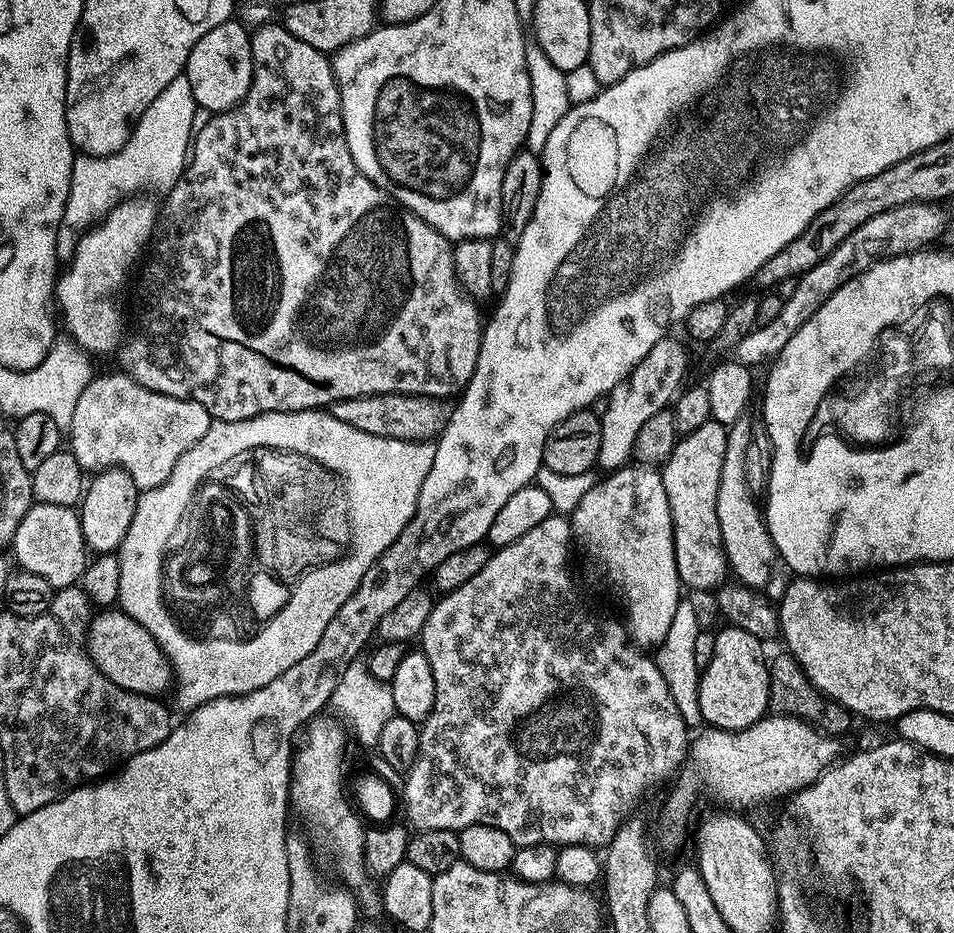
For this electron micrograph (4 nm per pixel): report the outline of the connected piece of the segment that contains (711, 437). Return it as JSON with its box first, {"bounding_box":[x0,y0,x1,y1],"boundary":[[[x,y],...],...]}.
{"bounding_box":[662,419,730,590],"boundary":[[[709,419],[694,432],[681,435],[670,458],[662,466],[664,489],[672,515],[674,558],[685,589],[716,590],[730,576],[722,530],[718,530],[718,478],[722,478],[722,457],[726,454],[727,437],[727,427]]]}

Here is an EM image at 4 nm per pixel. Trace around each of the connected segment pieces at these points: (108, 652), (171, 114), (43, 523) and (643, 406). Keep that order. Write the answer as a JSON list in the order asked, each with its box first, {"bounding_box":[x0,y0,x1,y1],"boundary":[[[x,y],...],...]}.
[{"bounding_box":[86,610,174,697],"boundary":[[[100,610],[88,621],[86,631],[86,647],[88,657],[94,662],[94,666],[114,686],[122,686],[122,690],[137,692],[143,696],[159,697],[160,692],[169,691],[174,673],[168,659],[164,657],[164,651],[158,642],[134,618],[130,618],[127,612],[119,610]]]},{"bounding_box":[56,75,198,262],"boundary":[[[184,75],[174,78],[150,106],[146,106],[146,114],[132,127],[132,136],[118,150],[109,156],[85,156],[77,155],[72,161],[72,173],[70,174],[70,194],[62,214],[62,222],[58,226],[56,235],[56,258],[60,262],[71,261],[76,253],[76,243],[85,232],[100,223],[112,209],[117,208],[124,200],[135,197],[137,193],[152,194],[148,192],[160,192],[167,194],[180,180],[180,176],[190,159],[190,145],[194,139],[194,129],[197,127],[198,109],[194,90],[190,90],[190,82]]]},{"bounding_box":[10,502,90,590],"boundary":[[[39,502],[33,503],[22,518],[12,539],[10,551],[16,555],[16,560],[20,563],[17,565],[23,571],[38,574],[38,578],[46,578],[53,590],[73,587],[90,559],[77,509]]]},{"bounding_box":[597,338,688,470],"boundary":[[[673,338],[658,341],[654,350],[634,366],[625,383],[619,384],[606,397],[608,409],[600,416],[602,446],[598,450],[597,465],[604,470],[623,468],[632,460],[634,438],[645,422],[659,412],[665,411],[676,400],[681,391],[680,383],[688,370],[688,352]]]}]

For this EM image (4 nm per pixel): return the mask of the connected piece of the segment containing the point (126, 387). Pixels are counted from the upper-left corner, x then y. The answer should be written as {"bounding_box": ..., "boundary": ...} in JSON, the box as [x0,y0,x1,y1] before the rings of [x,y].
{"bounding_box":[70,375,212,488],"boundary":[[[93,375],[86,390],[82,390],[78,406],[74,406],[70,451],[89,473],[119,466],[134,478],[137,488],[157,488],[170,478],[174,462],[206,434],[212,416],[198,402],[170,398],[134,382],[130,376],[115,375]]]}

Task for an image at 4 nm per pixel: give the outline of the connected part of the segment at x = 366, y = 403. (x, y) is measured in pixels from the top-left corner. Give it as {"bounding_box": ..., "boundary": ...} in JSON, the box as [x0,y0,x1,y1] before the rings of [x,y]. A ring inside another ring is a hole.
{"bounding_box":[330,392,450,442],"boundary":[[[383,392],[373,396],[359,396],[349,400],[338,400],[331,405],[330,411],[338,422],[354,426],[354,430],[363,430],[365,434],[374,434],[378,438],[391,440],[414,440],[432,442],[447,426],[450,408],[443,399],[434,396],[409,396],[406,392]]]}

